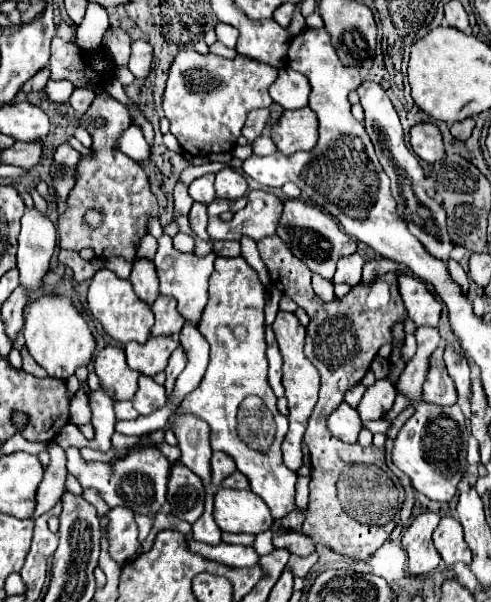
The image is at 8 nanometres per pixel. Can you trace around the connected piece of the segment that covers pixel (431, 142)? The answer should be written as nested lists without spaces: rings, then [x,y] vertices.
[[[418,123],[410,131],[412,151],[426,163],[436,163],[444,157],[442,135],[434,123]]]

